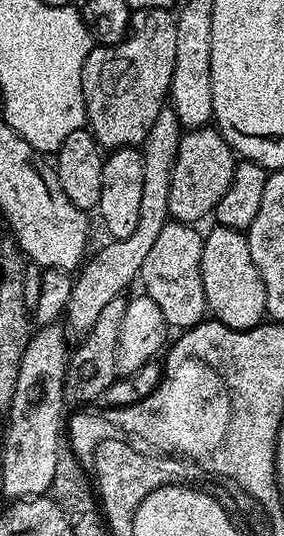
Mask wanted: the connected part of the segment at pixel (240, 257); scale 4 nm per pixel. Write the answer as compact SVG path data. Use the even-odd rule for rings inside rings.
M219 224L213 227L204 234L202 248L202 288L206 292L211 317L232 330L259 326L266 318L266 288L250 256L247 237L239 230Z

